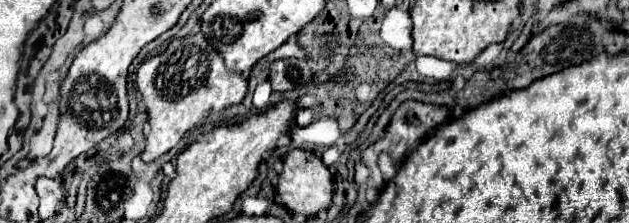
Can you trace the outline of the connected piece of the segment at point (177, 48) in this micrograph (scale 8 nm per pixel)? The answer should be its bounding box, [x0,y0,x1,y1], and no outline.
[136,33,246,163]

